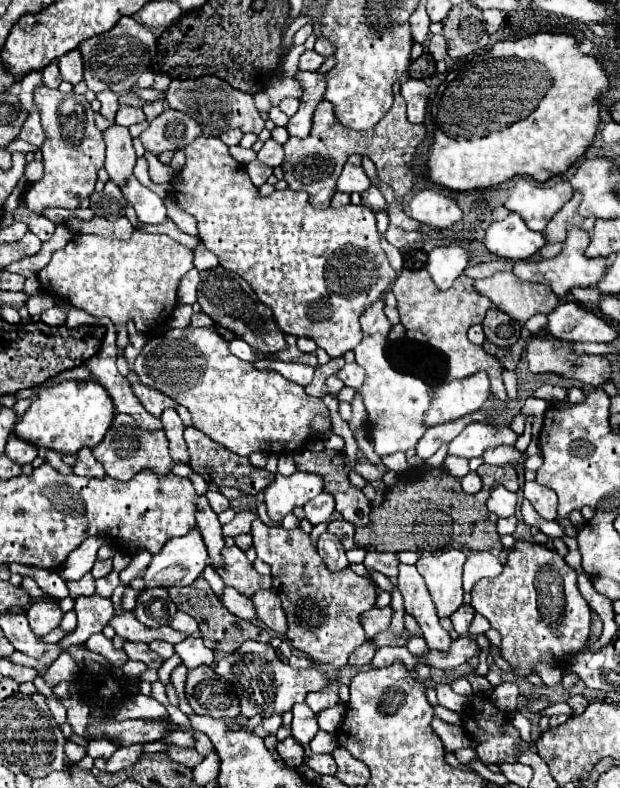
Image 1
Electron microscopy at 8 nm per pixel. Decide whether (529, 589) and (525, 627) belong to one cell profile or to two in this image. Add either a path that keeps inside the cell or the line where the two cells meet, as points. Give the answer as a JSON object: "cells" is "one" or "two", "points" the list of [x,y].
{"cells":"one","points":[[533,602],[523,623]]}

